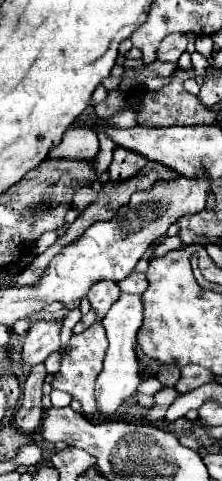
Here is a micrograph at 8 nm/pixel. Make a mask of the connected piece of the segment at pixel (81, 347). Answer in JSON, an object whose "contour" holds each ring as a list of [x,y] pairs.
{"contour":[[[96,321],[92,323],[84,333],[80,335],[72,335],[68,349],[62,357],[60,363],[60,371],[58,375],[54,375],[52,379],[52,387],[70,393],[74,399],[80,401],[82,411],[96,411],[96,401],[94,401],[94,381],[98,377],[98,373],[102,371],[103,361],[108,348],[108,341],[102,323]]]}

